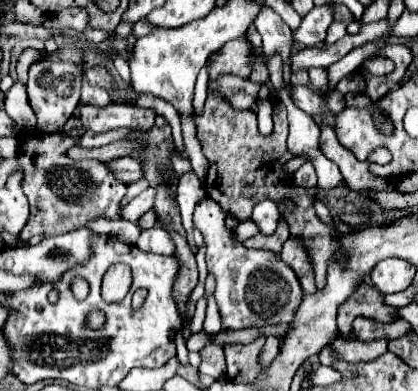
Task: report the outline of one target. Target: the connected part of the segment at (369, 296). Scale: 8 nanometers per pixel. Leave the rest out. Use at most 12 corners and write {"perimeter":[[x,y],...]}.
{"perimeter":[[367,283],[339,305],[337,325],[345,339],[353,321],[365,317],[379,323],[399,319],[397,309]]}

